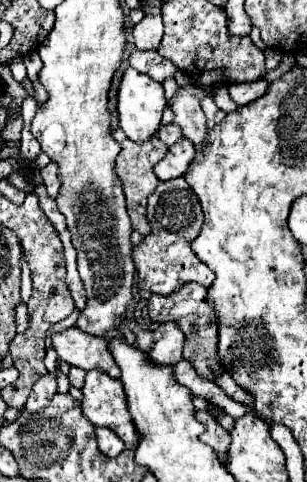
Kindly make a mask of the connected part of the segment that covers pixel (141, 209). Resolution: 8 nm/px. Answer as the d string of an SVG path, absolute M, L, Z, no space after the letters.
M112 130L112 136L118 140L120 144L120 154L116 158L116 176L122 184L122 192L126 196L126 210L128 210L128 216L132 220L132 228L136 232L140 232L142 236L146 236L150 232L150 226L148 226L148 220L146 220L146 198L150 196L150 192L156 188L158 184L158 178L156 174L152 172L154 164L166 154L168 146L162 144L158 138L148 138L146 142L134 142L134 140L128 140L124 136L122 130Z

